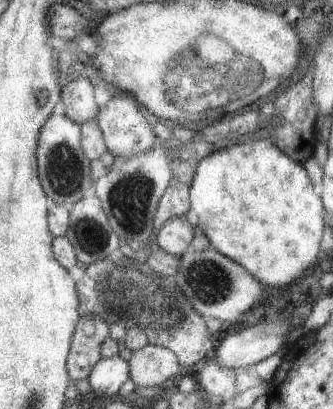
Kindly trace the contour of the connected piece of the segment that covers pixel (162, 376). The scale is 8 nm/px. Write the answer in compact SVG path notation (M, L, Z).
M150 343L131 353L127 361L128 378L137 388L158 386L186 371L168 349Z

